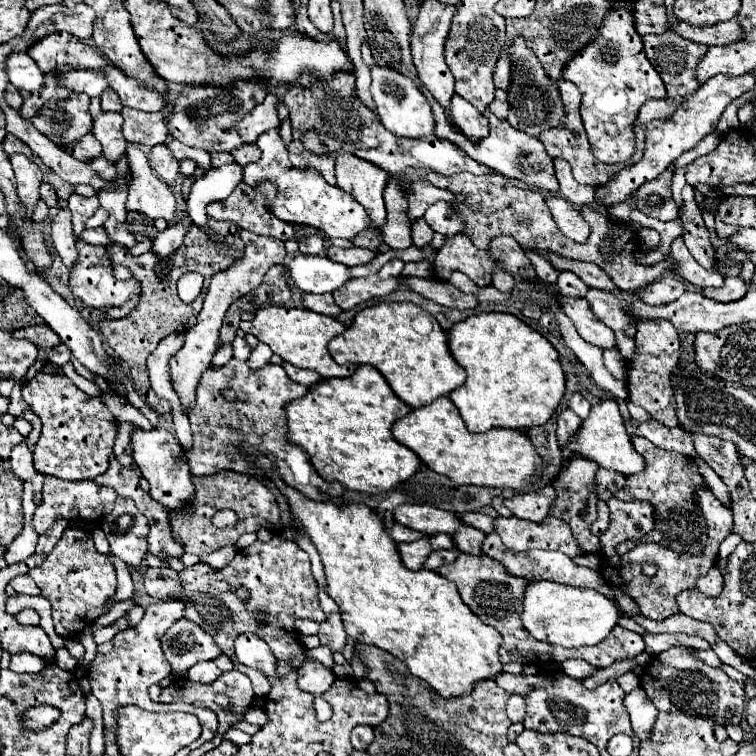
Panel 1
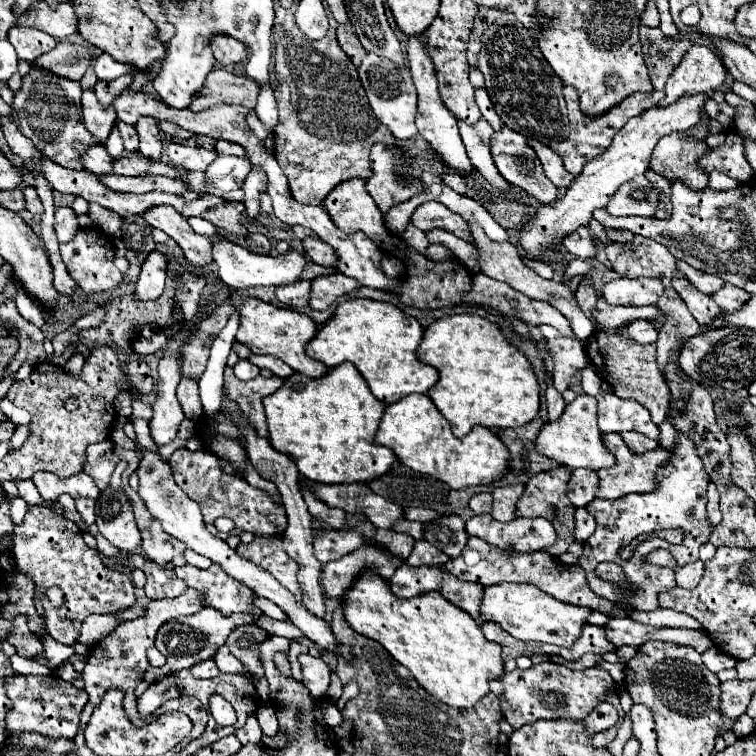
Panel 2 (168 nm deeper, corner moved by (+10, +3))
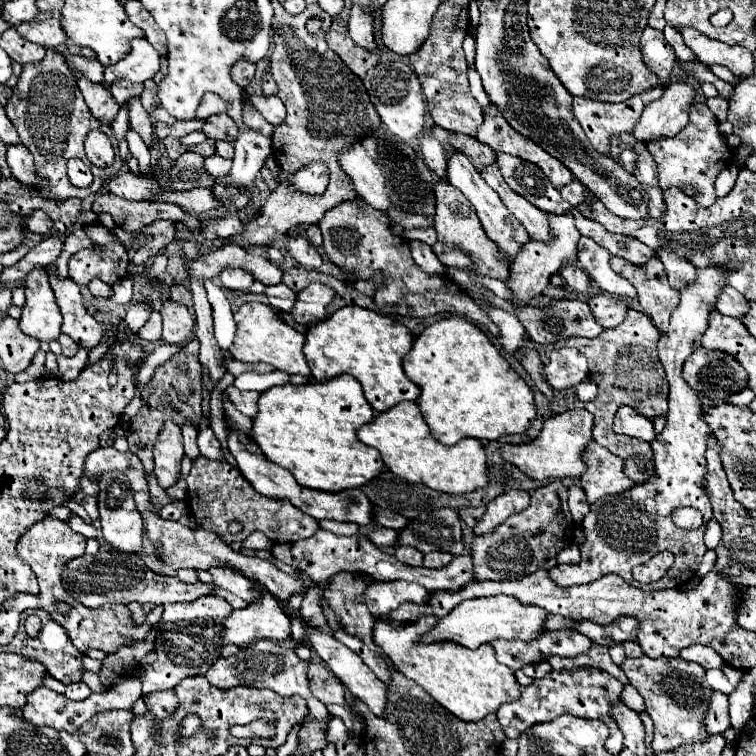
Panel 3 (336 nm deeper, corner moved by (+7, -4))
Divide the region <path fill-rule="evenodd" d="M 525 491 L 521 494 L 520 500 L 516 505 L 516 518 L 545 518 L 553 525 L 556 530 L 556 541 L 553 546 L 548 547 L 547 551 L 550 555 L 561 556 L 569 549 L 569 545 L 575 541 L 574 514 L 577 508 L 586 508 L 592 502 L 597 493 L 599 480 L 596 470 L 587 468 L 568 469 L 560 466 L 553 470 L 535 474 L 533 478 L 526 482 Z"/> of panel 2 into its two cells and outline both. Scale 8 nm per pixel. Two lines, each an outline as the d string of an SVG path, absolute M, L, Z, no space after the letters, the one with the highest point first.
M560 466L553 470L535 474L529 479L525 485L525 491L521 494L520 500L516 505L516 518L545 518L553 525L556 530L556 541L553 546L548 547L547 551L550 555L561 556L569 549L569 545L575 541L575 508L567 497L566 488L570 479L570 469Z
M570 469L570 479L566 488L567 497L575 509L586 508L593 498L596 498L598 485L596 470Z

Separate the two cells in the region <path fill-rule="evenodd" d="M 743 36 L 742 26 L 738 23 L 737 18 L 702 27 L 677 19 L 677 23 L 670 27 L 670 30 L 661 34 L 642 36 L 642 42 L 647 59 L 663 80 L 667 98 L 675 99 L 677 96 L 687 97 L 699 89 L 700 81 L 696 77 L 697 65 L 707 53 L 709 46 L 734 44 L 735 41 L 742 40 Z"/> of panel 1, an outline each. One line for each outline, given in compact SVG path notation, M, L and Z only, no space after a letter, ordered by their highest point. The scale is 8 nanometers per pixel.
M737 18L702 27L693 26L677 19L677 23L670 27L670 31L678 33L681 37L690 39L694 43L707 46L734 44L735 41L742 40L744 36L742 26L738 23Z
M670 30L661 34L642 36L642 42L647 59L663 80L668 99L675 99L677 96L684 98L696 93L700 86L700 81L696 77L697 65L699 65L699 60L703 59L705 53L707 53L709 46L694 43L694 41L685 39Z

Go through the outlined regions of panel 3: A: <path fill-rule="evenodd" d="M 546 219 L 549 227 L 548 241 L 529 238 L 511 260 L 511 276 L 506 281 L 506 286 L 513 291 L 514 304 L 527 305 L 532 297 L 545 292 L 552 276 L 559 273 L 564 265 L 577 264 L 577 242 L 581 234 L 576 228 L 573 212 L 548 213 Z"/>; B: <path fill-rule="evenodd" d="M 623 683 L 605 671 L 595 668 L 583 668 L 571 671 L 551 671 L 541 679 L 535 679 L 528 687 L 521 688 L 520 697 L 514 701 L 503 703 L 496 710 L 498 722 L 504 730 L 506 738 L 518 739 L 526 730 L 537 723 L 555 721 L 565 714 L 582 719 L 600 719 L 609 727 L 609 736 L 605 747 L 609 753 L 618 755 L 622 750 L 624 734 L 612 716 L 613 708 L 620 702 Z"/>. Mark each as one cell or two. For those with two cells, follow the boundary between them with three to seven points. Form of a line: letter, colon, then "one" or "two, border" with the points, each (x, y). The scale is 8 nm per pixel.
A: one
B: one

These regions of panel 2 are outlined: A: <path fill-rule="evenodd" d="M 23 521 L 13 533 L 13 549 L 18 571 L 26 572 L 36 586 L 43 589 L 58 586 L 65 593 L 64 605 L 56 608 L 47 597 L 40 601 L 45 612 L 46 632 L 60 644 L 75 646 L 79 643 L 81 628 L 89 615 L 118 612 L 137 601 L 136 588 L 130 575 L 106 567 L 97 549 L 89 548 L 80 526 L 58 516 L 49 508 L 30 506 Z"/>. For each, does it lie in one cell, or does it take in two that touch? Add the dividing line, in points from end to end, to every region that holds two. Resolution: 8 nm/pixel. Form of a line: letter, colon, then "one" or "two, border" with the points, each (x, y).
A: one

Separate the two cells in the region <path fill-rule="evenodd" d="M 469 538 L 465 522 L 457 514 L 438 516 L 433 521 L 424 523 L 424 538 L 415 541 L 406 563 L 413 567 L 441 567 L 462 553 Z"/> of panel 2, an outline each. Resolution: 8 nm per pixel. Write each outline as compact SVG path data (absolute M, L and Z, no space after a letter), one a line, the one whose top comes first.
M446 513L424 523L423 540L447 554L450 559L462 553L469 538L465 522L457 514Z
M425 540L415 541L414 548L411 551L409 558L407 558L406 563L409 566L419 567L419 566L442 566L445 562L450 560L447 554L441 552L429 542Z

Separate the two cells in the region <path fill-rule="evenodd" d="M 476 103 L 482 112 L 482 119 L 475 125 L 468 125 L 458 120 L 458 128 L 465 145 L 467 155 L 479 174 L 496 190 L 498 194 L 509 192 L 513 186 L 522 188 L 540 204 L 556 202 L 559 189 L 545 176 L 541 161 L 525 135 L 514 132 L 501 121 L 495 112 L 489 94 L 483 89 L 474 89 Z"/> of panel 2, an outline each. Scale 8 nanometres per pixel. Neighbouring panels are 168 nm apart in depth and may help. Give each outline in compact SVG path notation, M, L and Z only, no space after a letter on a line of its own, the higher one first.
M474 89L476 103L479 105L480 112L482 112L482 119L486 120L493 129L493 135L490 138L490 152L494 160L496 168L499 170L503 179L507 180L512 186L522 188L528 195L533 196L540 204L550 204L556 202L559 189L557 186L545 176L541 161L537 158L537 154L525 135L514 132L508 128L504 122L501 121L499 114L495 112L493 102L489 98L489 94L483 89Z
M480 119L475 125L458 120L458 128L467 155L479 174L498 191L498 194L509 192L513 186L503 179L490 152L490 138L493 135L491 125L484 119Z

